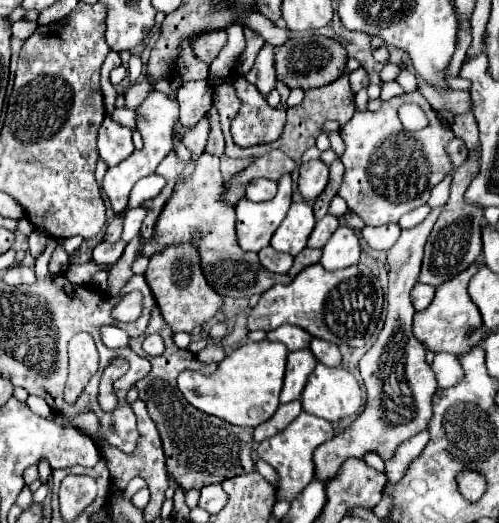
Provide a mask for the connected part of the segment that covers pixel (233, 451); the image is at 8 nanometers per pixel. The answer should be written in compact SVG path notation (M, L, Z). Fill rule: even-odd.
M157 306L151 310L151 320L145 330L145 334L137 338L129 338L129 346L139 356L147 358L151 362L151 372L137 382L139 398L147 404L147 410L157 424L157 430L163 440L165 458L167 458L167 470L173 476L173 480L187 492L191 488L201 490L207 484L223 482L233 476L241 476L255 470L253 462L253 428L241 428L233 426L221 418L213 418L195 406L191 406L177 388L177 376L181 370L191 368L205 374L211 374L217 366L215 364L201 364L195 354L189 350L181 350L173 344L173 332L165 320L161 320L161 312ZM149 334L159 334L164 340L165 352L161 356L147 356L141 348L143 340Z

